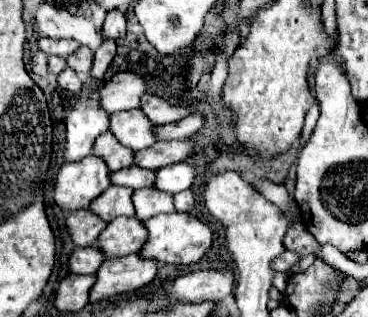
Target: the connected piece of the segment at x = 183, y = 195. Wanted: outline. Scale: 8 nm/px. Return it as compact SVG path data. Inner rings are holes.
M192 189L176 193L176 195L174 195L174 205L176 205L176 211L188 211L188 213L194 211L196 201L194 201L194 193L192 193Z

